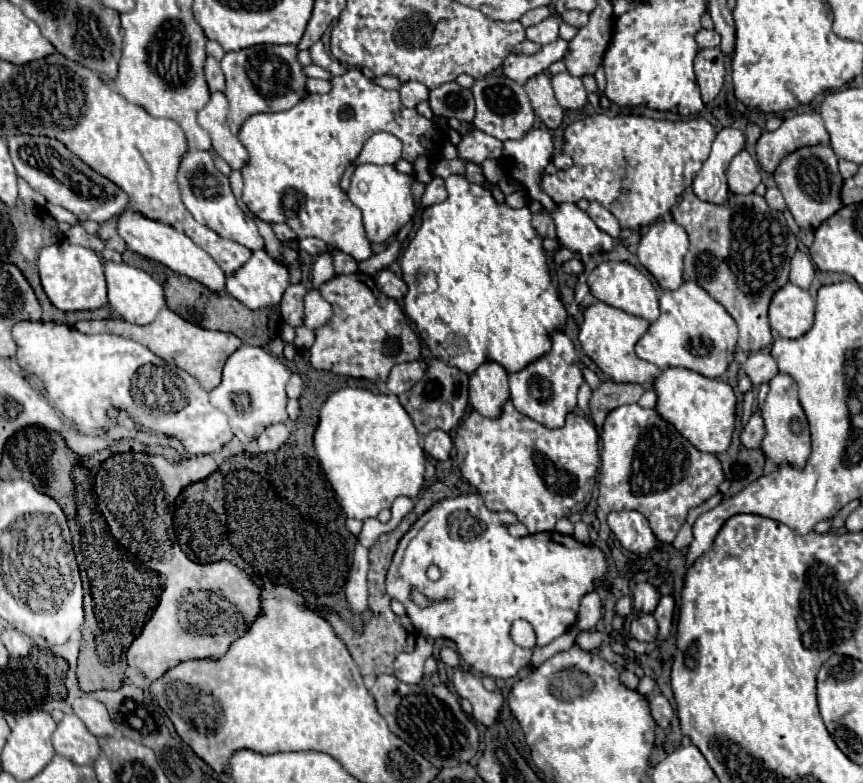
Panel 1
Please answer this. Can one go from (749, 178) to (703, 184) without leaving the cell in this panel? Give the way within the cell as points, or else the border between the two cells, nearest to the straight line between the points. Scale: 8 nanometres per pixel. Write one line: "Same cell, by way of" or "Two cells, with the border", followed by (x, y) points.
Two cells, with the border (730, 193), (726, 177), (729, 164), (731, 163), (731, 160), (735, 157), (735, 154), (738, 154), (739, 152), (741, 152), (741, 150), (747, 148)

